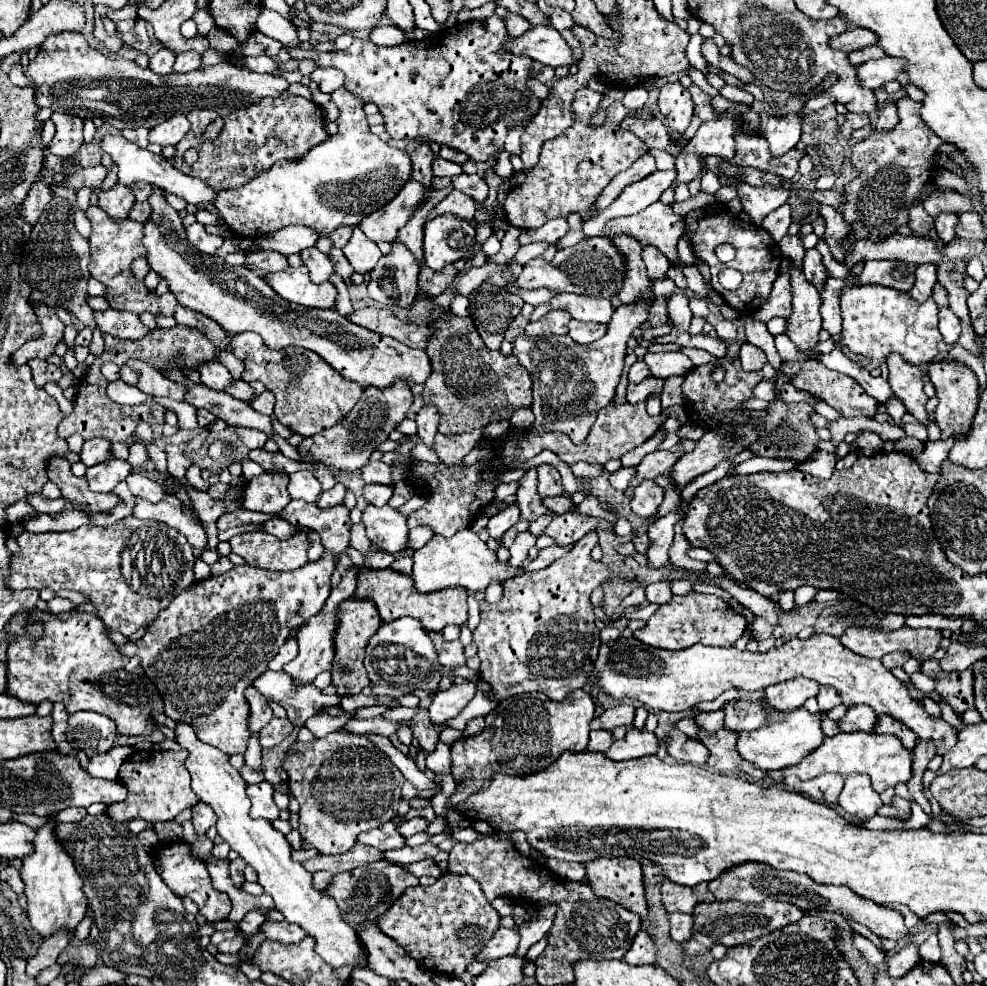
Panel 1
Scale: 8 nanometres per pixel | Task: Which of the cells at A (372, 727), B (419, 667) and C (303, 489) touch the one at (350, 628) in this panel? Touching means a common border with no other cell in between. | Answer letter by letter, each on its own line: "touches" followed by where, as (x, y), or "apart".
A: apart
B: touches (364, 654)
C: apart

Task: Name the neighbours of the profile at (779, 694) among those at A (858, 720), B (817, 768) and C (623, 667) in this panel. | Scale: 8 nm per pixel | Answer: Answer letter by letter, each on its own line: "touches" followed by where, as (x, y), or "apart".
A: apart
B: apart
C: touches (795, 677)

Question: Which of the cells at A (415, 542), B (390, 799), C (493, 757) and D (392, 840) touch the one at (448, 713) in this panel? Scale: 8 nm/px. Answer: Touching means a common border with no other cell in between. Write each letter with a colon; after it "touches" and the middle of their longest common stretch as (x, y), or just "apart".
A: apart
B: apart
C: apart
D: apart

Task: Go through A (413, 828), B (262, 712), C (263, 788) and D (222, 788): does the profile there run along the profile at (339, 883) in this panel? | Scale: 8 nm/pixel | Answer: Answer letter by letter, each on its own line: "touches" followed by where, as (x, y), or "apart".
A: apart
B: apart
C: apart
D: touches (339, 912)

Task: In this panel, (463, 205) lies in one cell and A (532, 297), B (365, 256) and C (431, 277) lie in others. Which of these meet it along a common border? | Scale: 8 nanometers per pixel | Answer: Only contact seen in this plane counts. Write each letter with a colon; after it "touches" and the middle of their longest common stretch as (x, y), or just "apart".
A: apart
B: apart
C: apart

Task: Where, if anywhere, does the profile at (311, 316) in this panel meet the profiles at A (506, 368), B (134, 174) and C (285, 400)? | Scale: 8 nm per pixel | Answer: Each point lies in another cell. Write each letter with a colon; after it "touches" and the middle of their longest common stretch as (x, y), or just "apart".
A: touches (430, 365)
B: touches (158, 187)
C: touches (305, 349)

